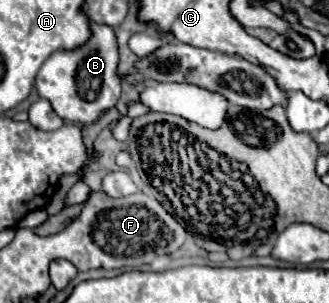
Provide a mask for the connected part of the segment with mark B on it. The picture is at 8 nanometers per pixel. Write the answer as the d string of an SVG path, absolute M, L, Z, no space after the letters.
M91 22L91 38L85 46L71 52L55 52L39 70L35 88L41 98L47 98L65 122L87 124L95 122L103 112L111 110L119 102L121 82L117 76L117 40L111 26Z

